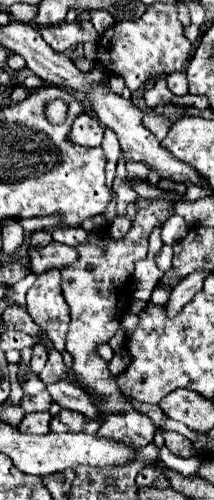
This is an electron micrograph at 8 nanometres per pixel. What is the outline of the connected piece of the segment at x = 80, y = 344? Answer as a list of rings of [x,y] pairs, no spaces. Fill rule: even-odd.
[[[139,198],[135,206],[137,206],[137,218],[125,238],[115,240],[107,232],[91,232],[87,238],[87,244],[77,246],[79,260],[71,264],[71,268],[61,268],[61,276],[63,276],[61,288],[71,308],[71,324],[69,324],[65,348],[73,356],[71,368],[77,374],[77,382],[93,398],[93,404],[99,410],[101,428],[97,436],[111,438],[131,448],[143,448],[153,440],[159,428],[147,414],[135,410],[133,404],[123,396],[123,392],[119,392],[117,380],[109,372],[109,362],[105,362],[97,354],[97,346],[101,346],[103,342],[109,342],[111,336],[115,336],[121,324],[119,320],[123,318],[123,312],[127,310],[127,304],[131,302],[129,282],[133,276],[133,264],[145,258],[147,238],[153,226],[163,224],[173,214],[173,204],[165,200]]]

